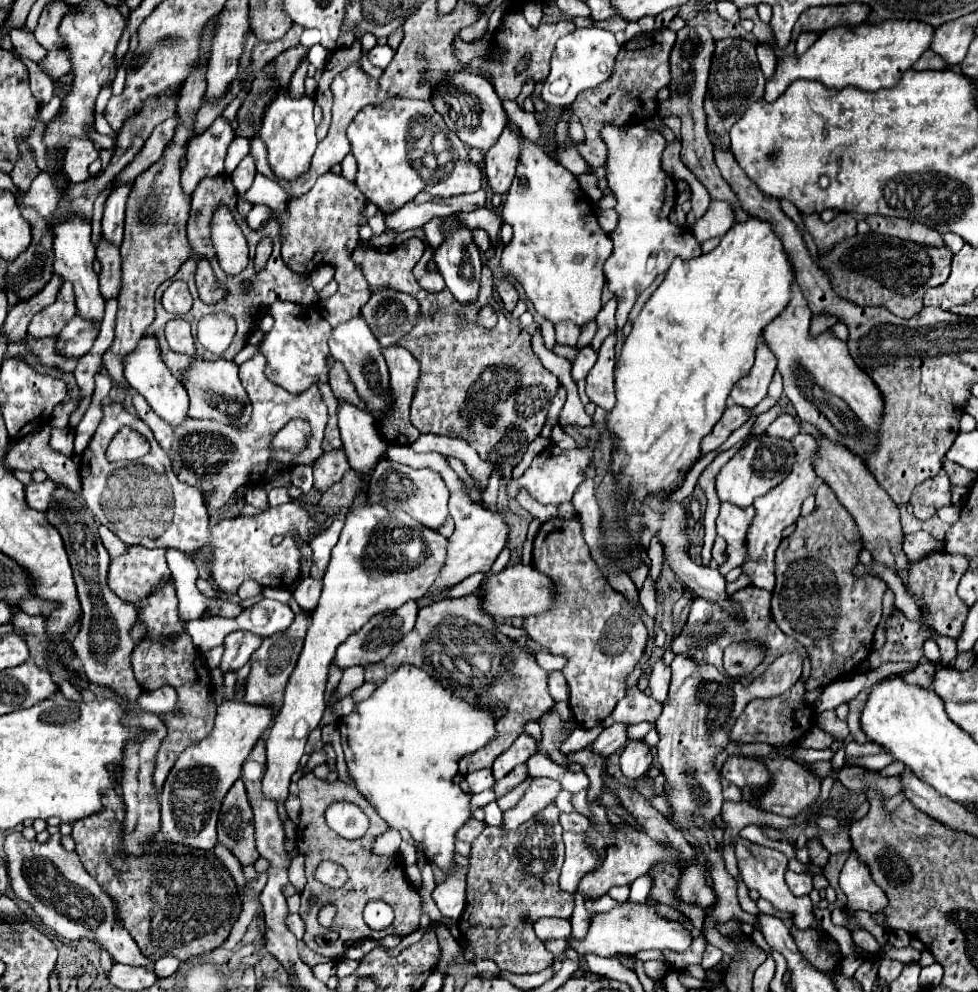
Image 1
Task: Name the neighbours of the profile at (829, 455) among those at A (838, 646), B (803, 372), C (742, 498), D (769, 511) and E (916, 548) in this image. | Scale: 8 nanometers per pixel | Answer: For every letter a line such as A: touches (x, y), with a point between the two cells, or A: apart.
A: touches (846, 510)
B: touches (844, 446)
C: apart
D: touches (815, 460)
E: touches (903, 550)

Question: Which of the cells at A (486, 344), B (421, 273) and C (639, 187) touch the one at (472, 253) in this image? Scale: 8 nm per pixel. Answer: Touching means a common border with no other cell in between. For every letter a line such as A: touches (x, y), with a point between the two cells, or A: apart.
A: touches (456, 298)
B: touches (442, 277)
C: apart

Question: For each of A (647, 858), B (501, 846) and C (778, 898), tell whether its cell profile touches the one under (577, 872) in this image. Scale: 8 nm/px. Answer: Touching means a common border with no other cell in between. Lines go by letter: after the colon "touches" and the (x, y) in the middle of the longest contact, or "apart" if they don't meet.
A: touches (587, 872)
B: touches (559, 884)
C: apart

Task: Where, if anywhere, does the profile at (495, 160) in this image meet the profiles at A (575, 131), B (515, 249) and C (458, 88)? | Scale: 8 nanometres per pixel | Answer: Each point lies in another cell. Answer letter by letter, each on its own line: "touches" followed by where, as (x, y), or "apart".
A: apart
B: touches (516, 165)
C: touches (497, 140)

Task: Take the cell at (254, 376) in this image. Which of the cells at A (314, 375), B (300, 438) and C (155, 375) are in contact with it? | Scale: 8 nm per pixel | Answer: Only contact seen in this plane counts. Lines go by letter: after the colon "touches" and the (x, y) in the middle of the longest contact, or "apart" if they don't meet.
A: touches (278, 384)
B: touches (282, 428)
C: touches (156, 413)

